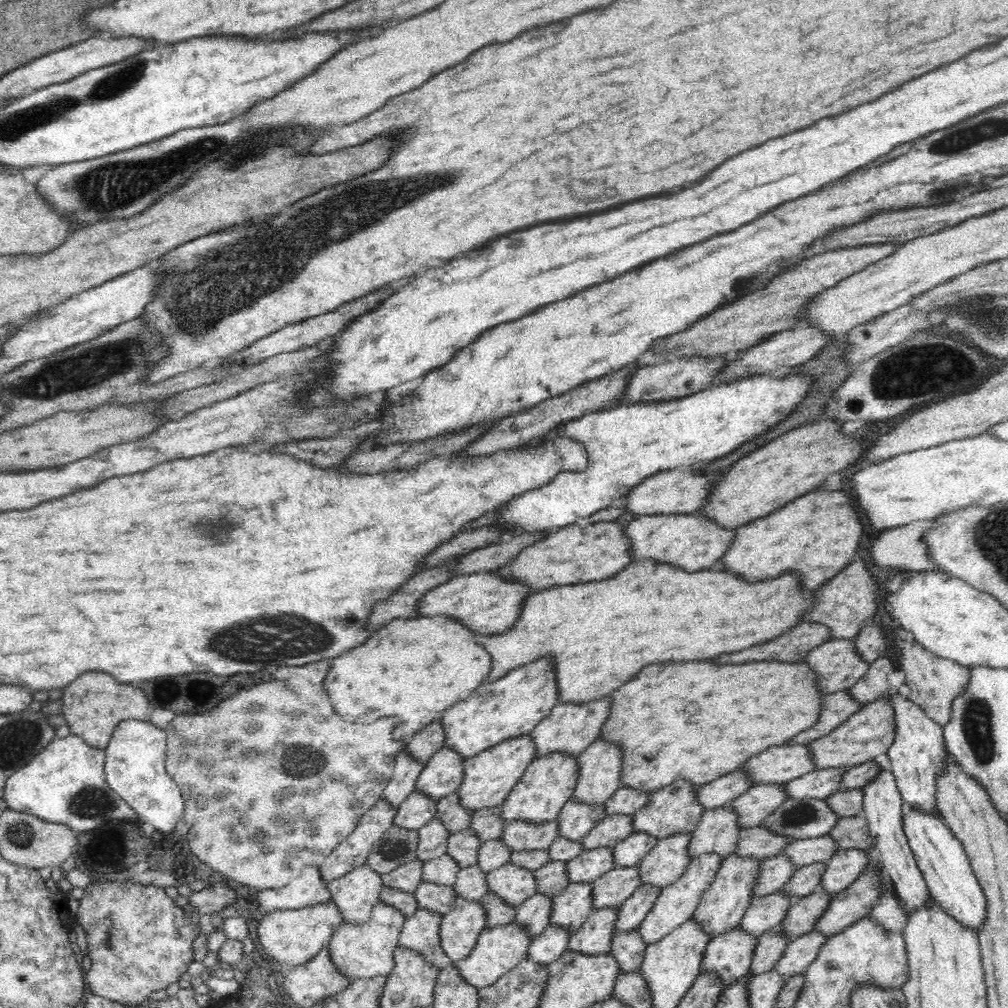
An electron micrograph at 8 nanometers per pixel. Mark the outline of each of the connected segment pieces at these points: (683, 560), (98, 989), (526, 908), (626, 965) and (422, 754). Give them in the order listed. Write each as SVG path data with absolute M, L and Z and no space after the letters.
M697 513L640 515L625 528L631 541L633 561L652 559L670 564L687 572L711 569L726 555L730 542L734 542L737 529L721 528L714 520Z
M129 878L116 882L112 879L92 882L85 888L77 910L77 922L87 937L86 954L90 957L91 968L86 972L86 982L92 994L124 1006L137 1006L147 1000L152 992L178 983L194 962L192 944L200 932L198 924L189 917L175 899L166 894L164 887L134 884Z
M534 893L529 899L516 907L516 918L514 921L528 931L532 938L542 934L542 931L550 925L550 914L552 914L553 897Z
M638 928L626 931L625 933L616 933L613 936L610 953L618 961L621 973L638 972L644 952L648 943L642 941L642 935Z
M440 718L422 727L416 734L407 738L406 753L416 761L428 762L441 748L444 748L444 725Z

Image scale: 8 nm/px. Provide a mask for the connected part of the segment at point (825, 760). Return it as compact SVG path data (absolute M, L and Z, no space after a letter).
M882 696L876 700L866 703L856 714L852 714L846 722L834 728L830 734L816 738L806 743L816 769L824 768L849 768L874 760L878 754L888 752L896 736L896 725L894 725L894 707L890 703L890 697Z

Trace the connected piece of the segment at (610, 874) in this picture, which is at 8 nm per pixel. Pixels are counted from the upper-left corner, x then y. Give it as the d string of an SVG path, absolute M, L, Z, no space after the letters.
M640 865L614 867L592 882L594 910L620 906L641 885Z

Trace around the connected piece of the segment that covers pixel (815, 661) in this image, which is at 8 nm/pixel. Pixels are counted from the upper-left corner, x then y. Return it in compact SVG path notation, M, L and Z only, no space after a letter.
M833 639L816 646L802 660L816 673L820 693L832 694L852 688L866 672L869 662L862 660L852 639Z

